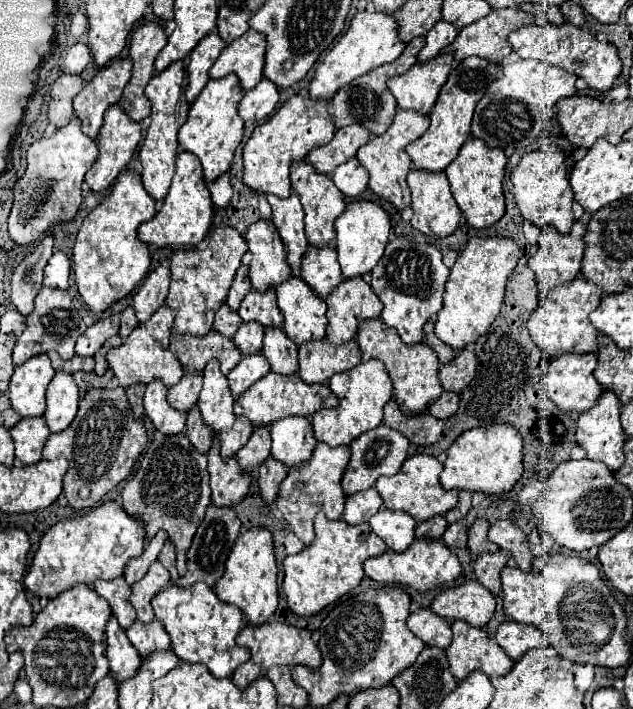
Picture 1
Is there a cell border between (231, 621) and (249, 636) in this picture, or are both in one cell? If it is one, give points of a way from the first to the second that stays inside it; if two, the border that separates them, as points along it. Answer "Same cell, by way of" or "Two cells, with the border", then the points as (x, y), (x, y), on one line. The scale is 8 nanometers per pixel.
Two cells, with the border (231, 678), (240, 665), (250, 660), (250, 651), (236, 643), (236, 637), (238, 637), (241, 628), (244, 626)

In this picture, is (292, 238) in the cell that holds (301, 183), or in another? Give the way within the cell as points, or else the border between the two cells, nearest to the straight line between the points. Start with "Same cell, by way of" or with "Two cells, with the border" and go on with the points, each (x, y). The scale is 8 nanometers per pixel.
Two cells, with the border (292, 192), (298, 194), (298, 197), (300, 198), (300, 203), (302, 203), (302, 207), (305, 213), (305, 234), (309, 246)

